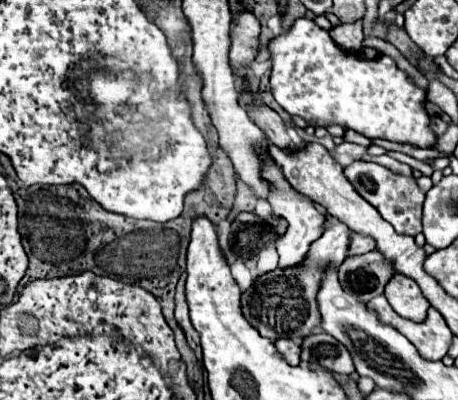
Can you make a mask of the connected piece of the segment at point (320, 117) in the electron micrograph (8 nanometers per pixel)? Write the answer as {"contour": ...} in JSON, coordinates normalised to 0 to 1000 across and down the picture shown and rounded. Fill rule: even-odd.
{"contour":[[[648,45],[627,80],[592,95],[583,110],[592,130],[592,230],[609,265],[635,290],[653,290],[688,320],[714,320],[740,310],[766,320],[801,345],[836,345],[871,360],[902,360],[915,370],[941,370],[950,340],[937,320],[937,290],[928,280],[928,230],[910,220],[880,175],[867,170],[854,140],[823,140],[814,150],[793,150],[779,130],[745,120],[710,70],[697,70],[675,45]]]}

